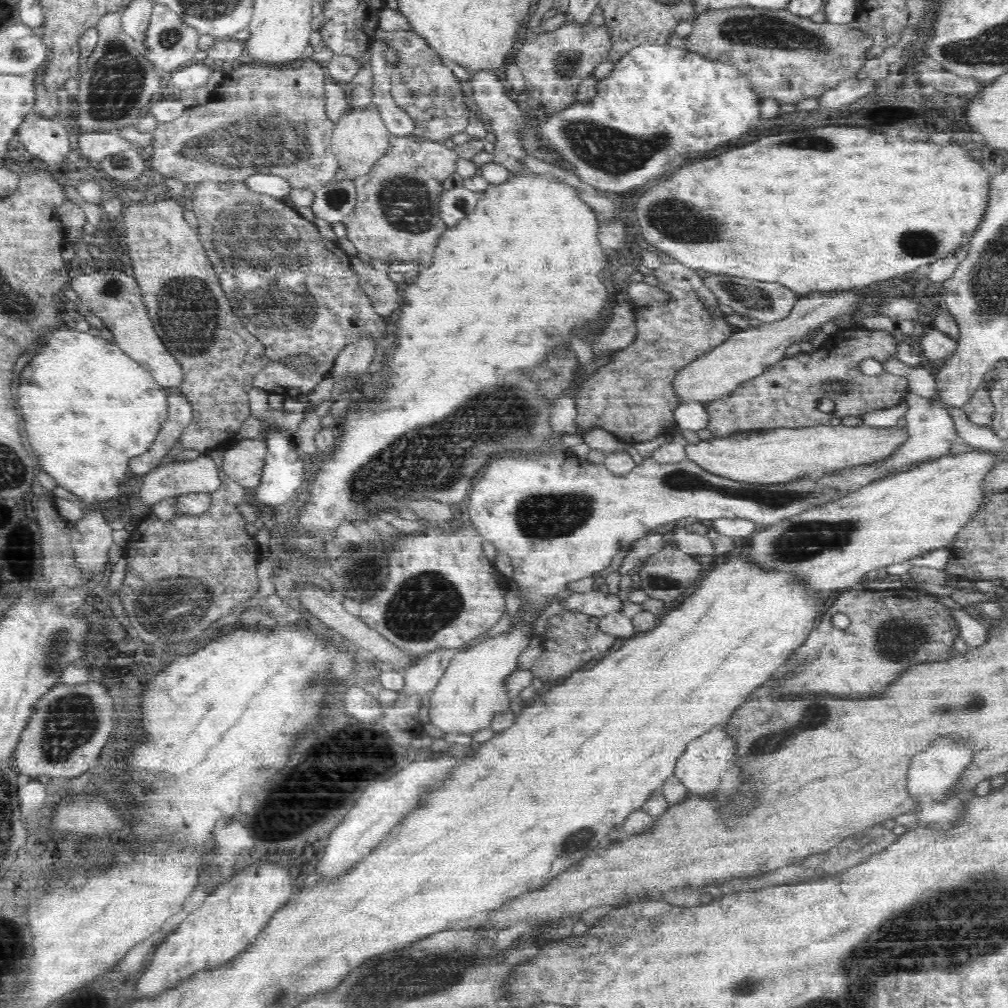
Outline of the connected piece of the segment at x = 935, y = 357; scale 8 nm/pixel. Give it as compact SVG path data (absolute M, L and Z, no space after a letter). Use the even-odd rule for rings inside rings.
M935 328L929 329L913 342L921 355L921 366L927 368L940 366L957 350L957 342Z

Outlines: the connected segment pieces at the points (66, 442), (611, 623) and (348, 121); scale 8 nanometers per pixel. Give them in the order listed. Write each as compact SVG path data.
M64 326L64 330L54 334L54 340L47 342L46 346L43 346L38 352L38 356L32 358L32 362L28 366L22 368L22 372L18 376L18 388L16 388L14 394L16 394L16 402L18 402L22 418L24 418L24 432L26 432L28 444L34 450L38 469L48 473L55 480L57 486L62 487L66 492L70 492L76 498L80 498L81 502L86 502L86 504L112 500L112 498L123 494L120 482L128 472L130 460L150 450L152 443L160 434L162 425L166 423L169 416L170 393L166 392L164 388L160 388L154 382L154 378L136 360L126 354L115 339L109 342L102 338L99 332L78 332L78 330L70 330L66 326Z
M625 597L620 612L600 617L600 620L598 620L599 630L624 640L635 637L636 630L633 626L632 616L642 610L642 603L634 603Z
M370 106L364 110L350 109L335 122L331 132L332 151L337 156L339 167L347 174L347 178L355 179L366 174L388 149L388 129L378 113L378 109Z

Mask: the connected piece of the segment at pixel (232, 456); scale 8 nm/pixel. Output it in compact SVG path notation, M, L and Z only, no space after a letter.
M261 437L238 441L223 452L223 469L237 483L245 487L258 487L269 443Z

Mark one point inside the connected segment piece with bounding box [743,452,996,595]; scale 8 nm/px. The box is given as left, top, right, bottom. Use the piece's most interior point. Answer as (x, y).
(825, 548)

